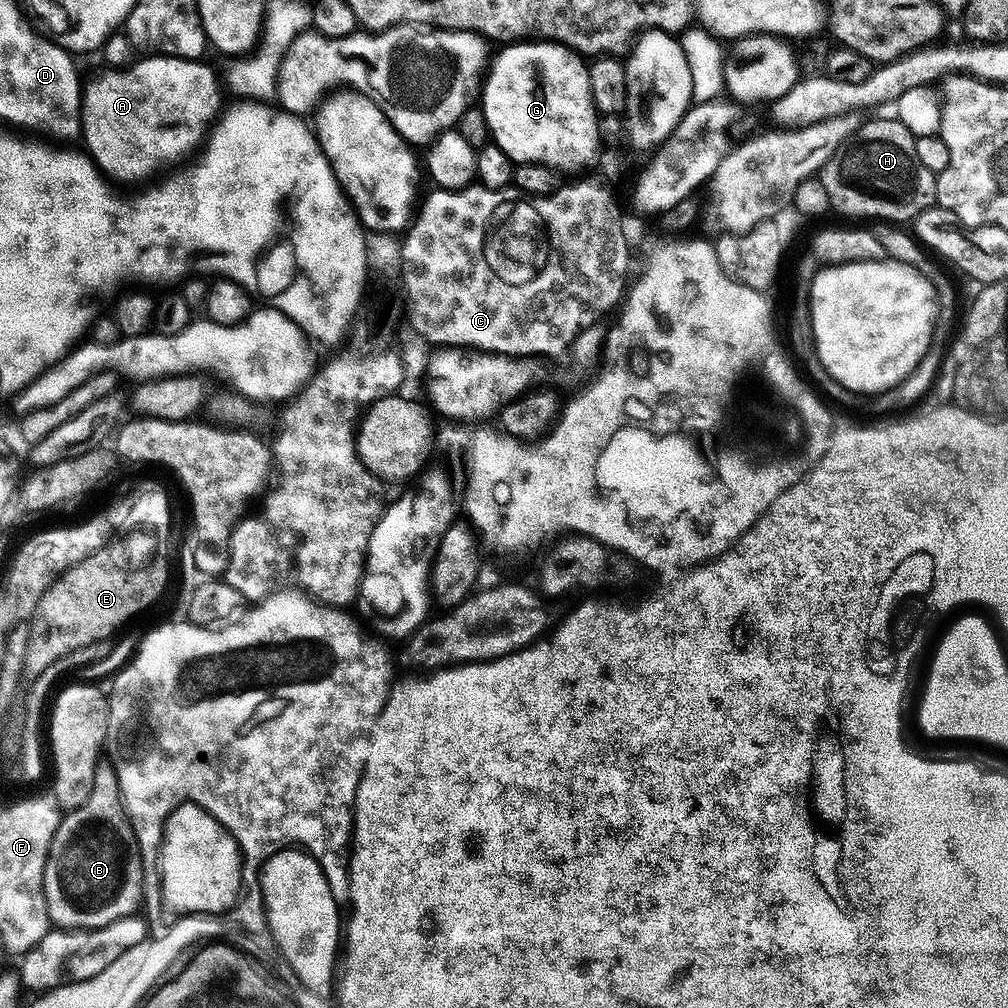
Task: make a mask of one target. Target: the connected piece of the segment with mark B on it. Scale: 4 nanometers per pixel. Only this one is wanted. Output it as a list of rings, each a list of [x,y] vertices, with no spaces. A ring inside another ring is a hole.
[[[100,762],[86,802],[63,813],[52,839],[44,867],[48,918],[64,930],[101,928],[133,915],[141,907],[142,894],[143,858],[120,798],[116,769]]]

